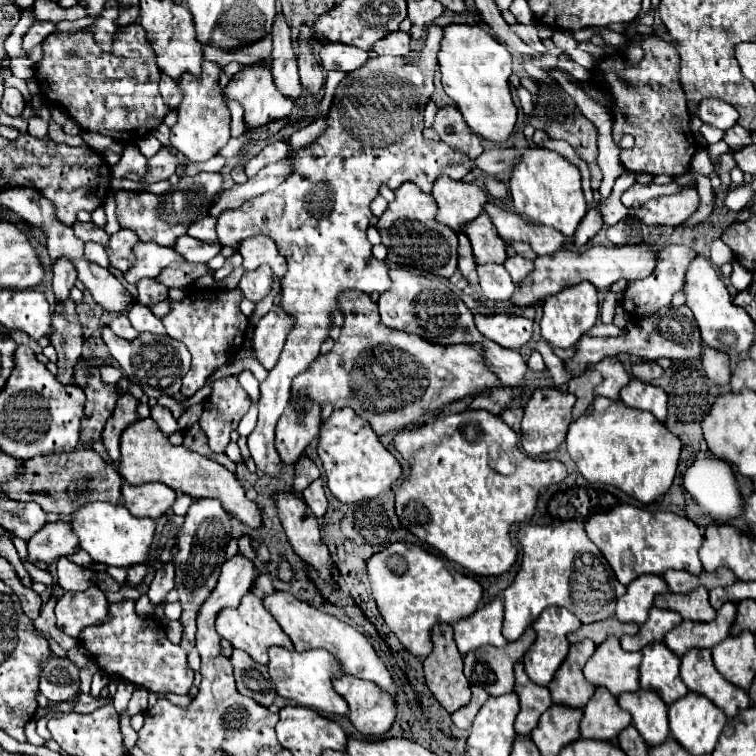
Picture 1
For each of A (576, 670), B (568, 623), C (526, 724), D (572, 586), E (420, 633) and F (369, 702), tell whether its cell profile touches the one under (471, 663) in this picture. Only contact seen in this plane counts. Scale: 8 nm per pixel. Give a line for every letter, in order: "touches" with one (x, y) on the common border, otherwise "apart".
A: apart
B: touches (532, 642)
C: touches (513, 674)
D: touches (521, 635)
E: apart
F: apart

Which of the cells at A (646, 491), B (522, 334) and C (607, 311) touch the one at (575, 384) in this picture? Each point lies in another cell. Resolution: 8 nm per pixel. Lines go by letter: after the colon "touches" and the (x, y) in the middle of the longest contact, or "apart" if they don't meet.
A: touches (587, 409)
B: apart
C: apart

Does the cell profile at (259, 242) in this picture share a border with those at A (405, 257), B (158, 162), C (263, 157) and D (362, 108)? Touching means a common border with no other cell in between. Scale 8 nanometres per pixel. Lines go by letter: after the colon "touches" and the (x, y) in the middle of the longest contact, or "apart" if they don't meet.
A: apart
B: apart
C: apart
D: touches (276, 245)

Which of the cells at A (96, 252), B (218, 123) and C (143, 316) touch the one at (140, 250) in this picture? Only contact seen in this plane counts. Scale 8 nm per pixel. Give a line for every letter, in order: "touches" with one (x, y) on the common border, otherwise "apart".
A: apart
B: apart
C: apart

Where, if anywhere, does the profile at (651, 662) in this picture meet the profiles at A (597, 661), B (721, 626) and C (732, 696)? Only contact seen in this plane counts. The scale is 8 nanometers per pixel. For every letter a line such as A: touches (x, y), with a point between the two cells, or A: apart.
A: touches (638, 669)
B: touches (670, 649)
C: touches (680, 675)

